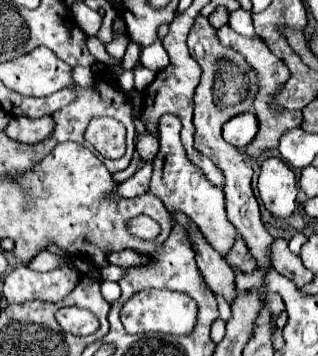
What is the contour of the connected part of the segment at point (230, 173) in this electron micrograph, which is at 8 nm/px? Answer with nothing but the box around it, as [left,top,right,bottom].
[188,16,272,268]

